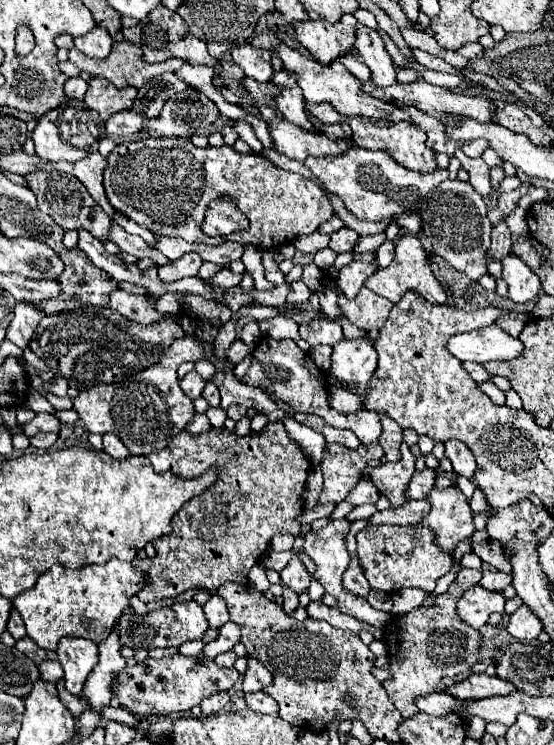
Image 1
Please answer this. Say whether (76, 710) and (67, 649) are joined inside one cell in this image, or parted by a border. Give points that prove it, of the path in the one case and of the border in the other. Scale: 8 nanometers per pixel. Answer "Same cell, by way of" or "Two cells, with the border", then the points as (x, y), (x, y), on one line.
Two cells, with the border (63, 678), (64, 686), (66, 686), (66, 690), (68, 690), (70, 694), (73, 694), (74, 696), (80, 696), (81, 693), (83, 693)

